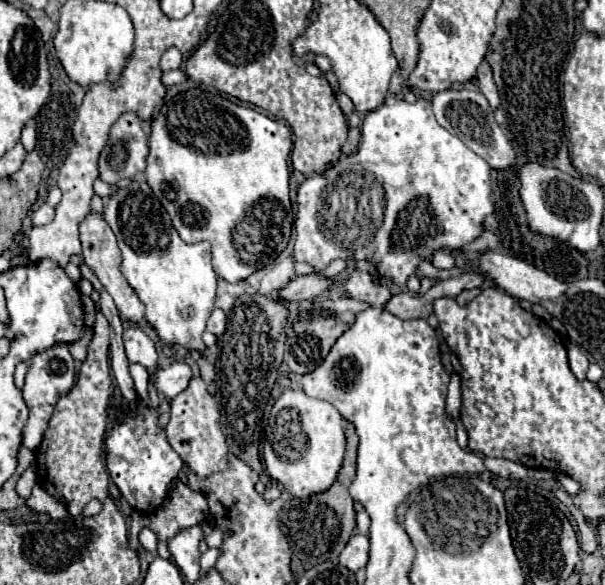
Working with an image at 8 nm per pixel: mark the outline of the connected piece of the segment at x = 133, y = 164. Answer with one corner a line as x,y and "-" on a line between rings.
123,114
111,130
111,138
99,156
99,174
103,182
115,184
123,178
133,178
145,170
147,164
147,136
143,122
135,114

